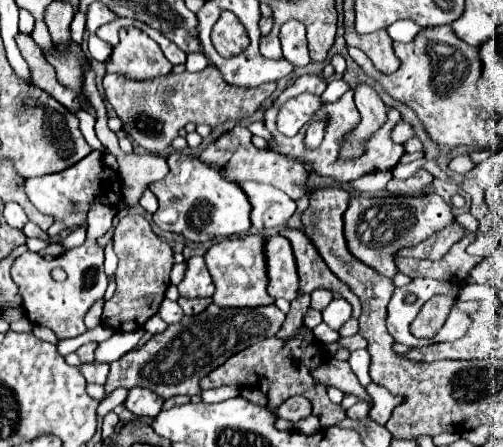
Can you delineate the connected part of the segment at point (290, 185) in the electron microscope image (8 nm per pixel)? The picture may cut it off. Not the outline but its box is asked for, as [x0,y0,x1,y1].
[200,126,310,200]

